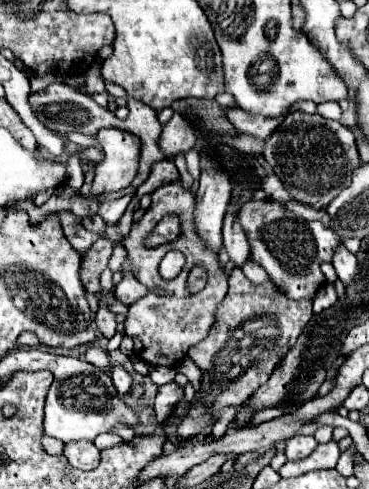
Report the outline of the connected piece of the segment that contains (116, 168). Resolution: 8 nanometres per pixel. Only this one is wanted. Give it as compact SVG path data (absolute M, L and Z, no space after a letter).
M101 128L97 132L97 140L105 152L105 158L95 168L93 194L99 196L103 192L127 188L139 170L141 140L119 128Z

